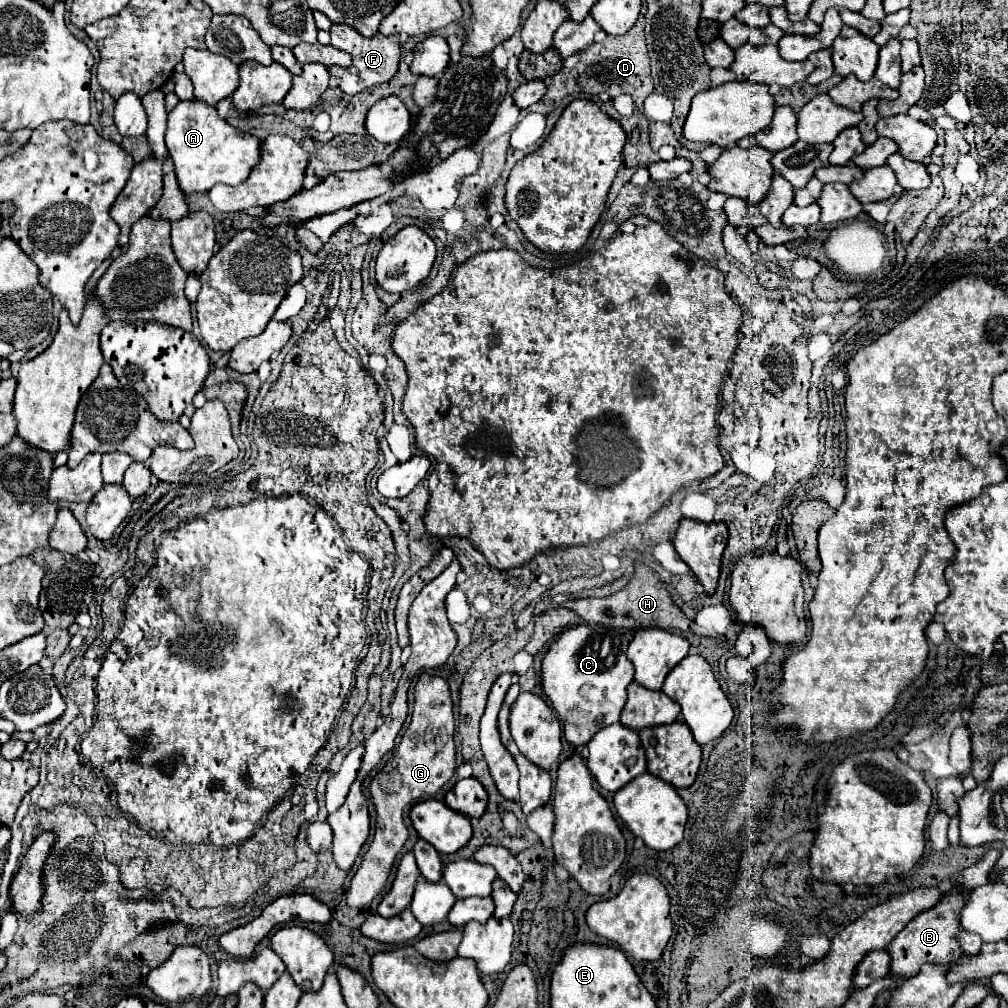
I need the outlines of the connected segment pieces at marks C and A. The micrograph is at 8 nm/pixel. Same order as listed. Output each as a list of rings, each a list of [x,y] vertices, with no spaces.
[[[579,624],[563,630],[553,644],[547,648],[541,660],[541,684],[543,692],[551,700],[551,706],[557,710],[567,742],[575,746],[587,744],[595,732],[601,728],[619,722],[619,714],[627,702],[627,686],[633,682],[633,664],[627,658],[629,640],[619,628],[609,628],[603,624]]]
[[[201,100],[179,102],[167,120],[165,144],[175,164],[179,188],[185,194],[207,192],[217,182],[237,186],[247,180],[261,156],[261,140],[251,134],[241,134],[237,128],[219,118],[217,110]]]

